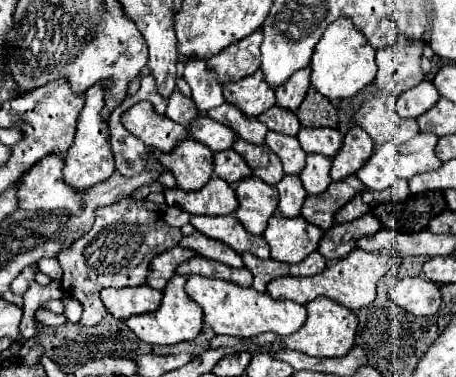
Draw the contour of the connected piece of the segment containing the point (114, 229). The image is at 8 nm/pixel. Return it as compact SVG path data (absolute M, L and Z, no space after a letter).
M128 197L128 199L124 199L124 201L116 203L116 205L108 205L104 211L98 211L92 231L88 231L84 237L74 241L68 249L60 251L60 255L58 255L58 263L60 263L62 271L64 271L62 289L64 289L66 295L76 297L84 307L80 325L94 327L104 317L104 303L100 301L100 289L104 289L104 287L134 287L134 285L144 283L150 261L158 253L164 253L164 251L176 247L180 243L180 239L182 239L180 229L168 225L162 219L162 215L158 215L154 211L148 211L146 201L142 201L142 199Z

